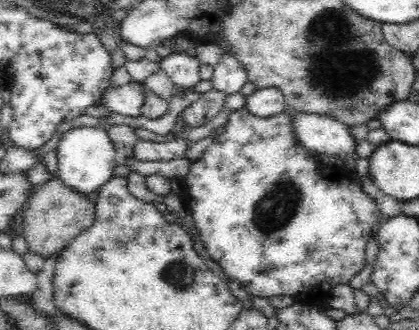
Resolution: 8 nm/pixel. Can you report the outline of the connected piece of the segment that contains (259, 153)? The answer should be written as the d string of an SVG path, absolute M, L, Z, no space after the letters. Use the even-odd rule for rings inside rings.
M243 107L231 112L224 124L223 133L212 141L199 159L191 162L189 173L181 181L184 187L181 196L195 220L202 253L215 260L223 271L230 278L238 281L239 285L252 297L269 298L290 295L293 299L305 301L315 292L328 293L337 285L348 285L353 275L357 275L365 267L365 245L372 235L373 226L382 221L377 203L369 195L361 193L361 189L339 189L337 181L333 181L321 173L321 162L318 155L311 154L301 142L297 141L295 126L291 122L291 111L286 110L277 115L262 118L253 115Z

